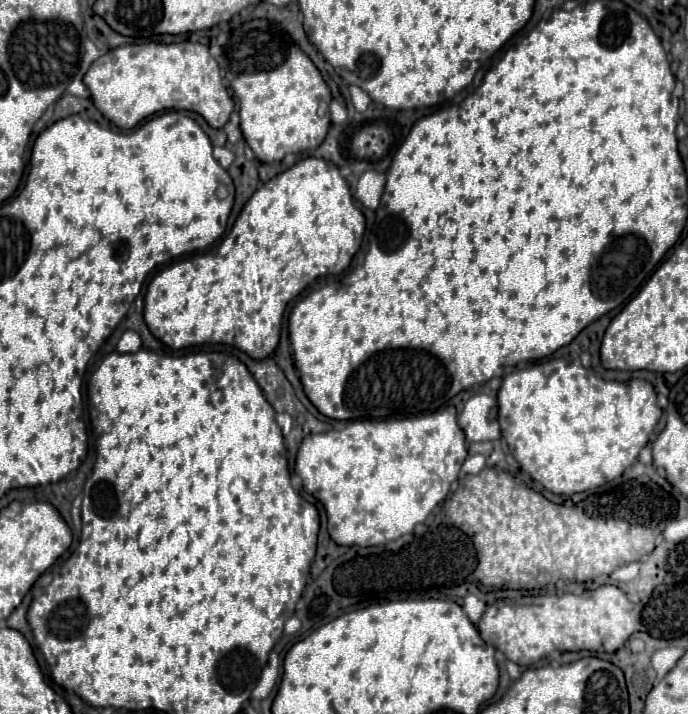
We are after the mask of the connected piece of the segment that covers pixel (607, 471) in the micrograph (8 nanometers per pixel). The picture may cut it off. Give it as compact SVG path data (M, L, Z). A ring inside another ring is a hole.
M547 360L547 362L531 364L525 370L515 370L511 374L507 374L503 378L497 402L499 402L499 426L501 426L503 438L507 440L509 452L513 454L513 458L519 462L519 466L525 468L525 472L533 480L541 482L553 494L577 494L577 492L585 492L585 490L595 490L597 486L603 486L603 484L613 482L615 478L619 478L637 460L641 448L649 444L649 436L653 434L653 430L659 424L661 414L663 414L661 408L657 406L657 396L655 396L655 390L653 390L653 386L649 382L645 382L645 380L631 380L631 382L623 384L623 382L603 380L603 378L595 376L591 370L583 368L581 362L567 362L567 360Z

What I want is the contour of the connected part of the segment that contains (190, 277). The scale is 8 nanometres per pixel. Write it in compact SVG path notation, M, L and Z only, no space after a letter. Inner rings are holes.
M305 158L263 184L249 198L229 236L221 240L219 254L211 250L179 260L151 280L145 296L145 324L155 338L175 350L205 342L229 344L253 360L265 360L273 356L279 344L281 318L287 304L317 278L347 270L361 246L364 232L365 216L355 206L351 190L337 166L329 166L321 158Z

